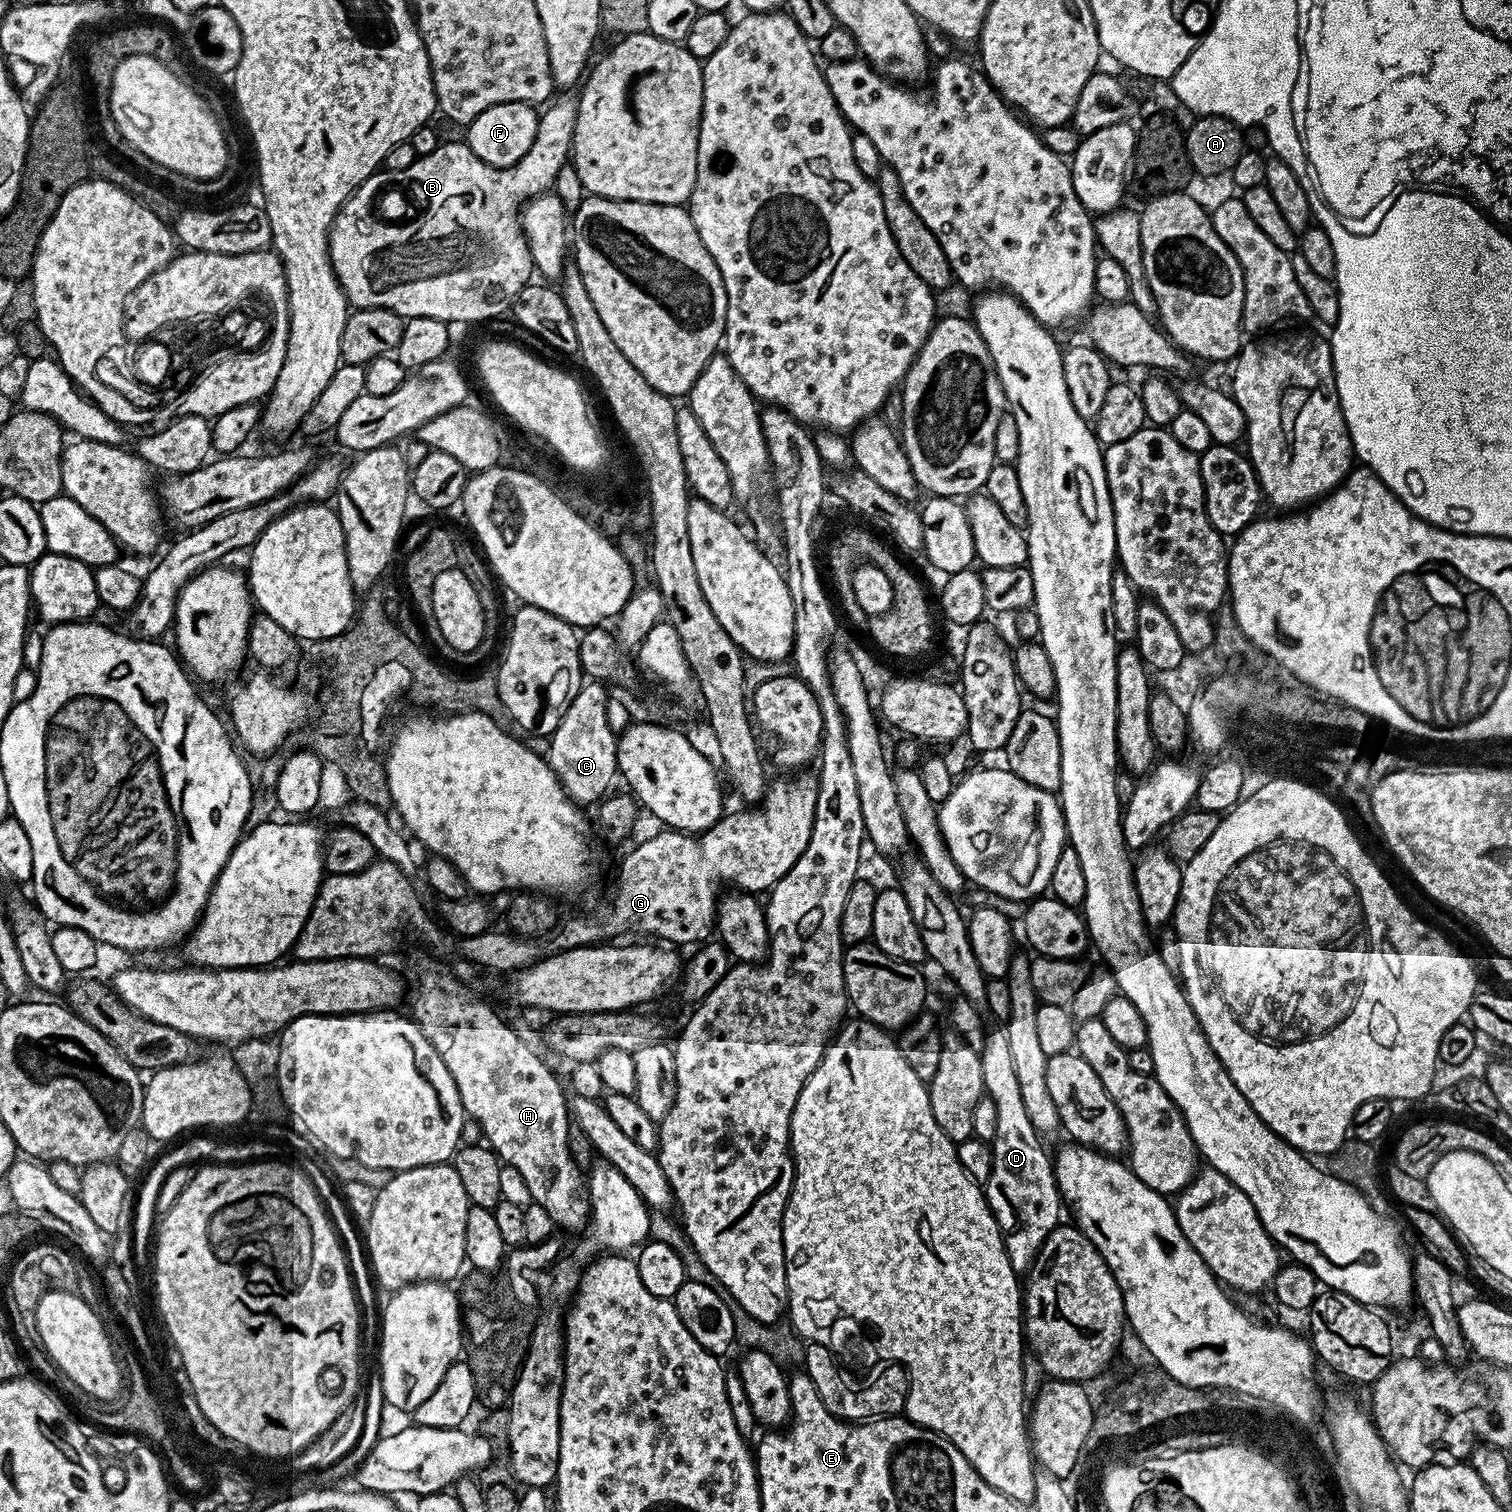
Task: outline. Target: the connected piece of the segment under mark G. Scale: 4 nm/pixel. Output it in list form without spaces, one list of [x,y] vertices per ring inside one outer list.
[[[797,773],[788,781],[774,780],[765,789],[762,803],[755,808],[741,808],[725,813],[714,826],[698,837],[679,830],[664,828],[660,834],[647,842],[633,845],[624,856],[620,869],[616,872],[616,885],[605,904],[597,906],[593,912],[572,916],[561,923],[561,949],[587,948],[593,944],[615,941],[623,932],[640,930],[658,936],[665,943],[700,944],[707,941],[715,929],[716,905],[718,903],[719,882],[728,882],[739,891],[762,894],[769,891],[781,880],[794,862],[801,857],[813,833],[813,818],[816,817],[817,786],[819,779],[812,773]]]

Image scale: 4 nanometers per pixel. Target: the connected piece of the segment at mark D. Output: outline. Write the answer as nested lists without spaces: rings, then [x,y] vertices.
[[[996,1026],[1000,1028],[989,1027],[984,1034],[984,1044],[978,1049],[980,1053],[980,1061],[982,1062],[982,1082],[984,1083],[984,1090],[987,1099],[994,1102],[994,1110],[996,1111],[996,1129],[994,1130],[994,1138],[990,1142],[992,1149],[992,1169],[990,1170],[989,1178],[987,1183],[983,1185],[984,1196],[988,1200],[990,1210],[994,1214],[994,1218],[998,1222],[998,1230],[1002,1234],[1002,1242],[1006,1246],[1006,1254],[1010,1258],[1010,1266],[1014,1266],[1014,1270],[1017,1274],[1027,1273],[1028,1269],[1031,1268],[1033,1262],[1036,1260],[1038,1250],[1042,1246],[1042,1242],[1046,1242],[1046,1238],[1054,1229],[1061,1223],[1060,1220],[1060,1208],[1062,1209],[1062,1201],[1060,1199],[1060,1187],[1056,1185],[1056,1169],[1054,1167],[1053,1157],[1050,1152],[1044,1149],[1041,1133],[1036,1131],[1034,1122],[1030,1122],[1030,1114],[1026,1114],[1026,1106],[1022,1102],[1022,1094],[1018,1091],[1018,1077],[1014,1071],[1014,1057],[1010,1050],[1010,1038],[1008,1037],[1008,1029],[1004,1026]]]

